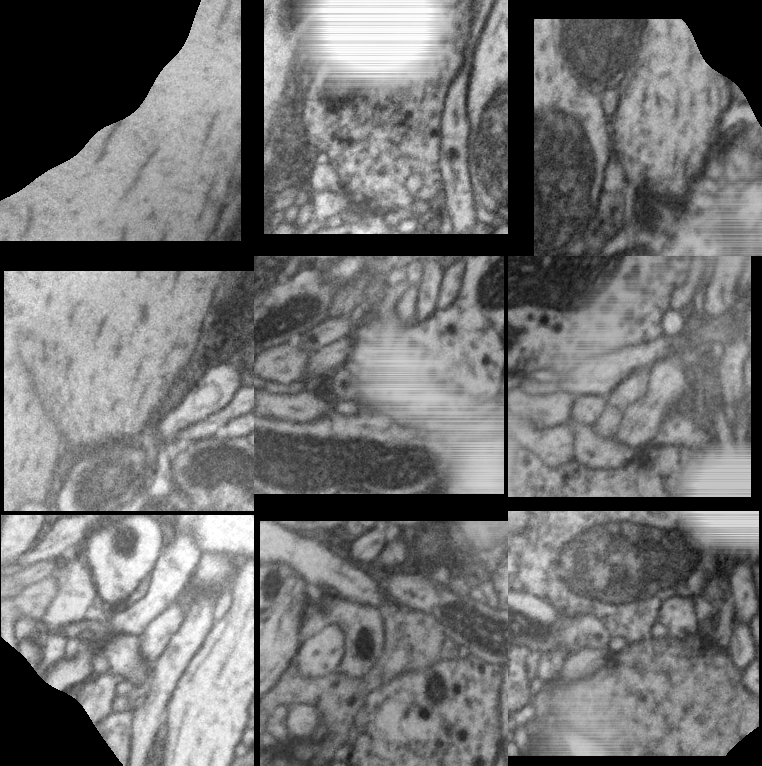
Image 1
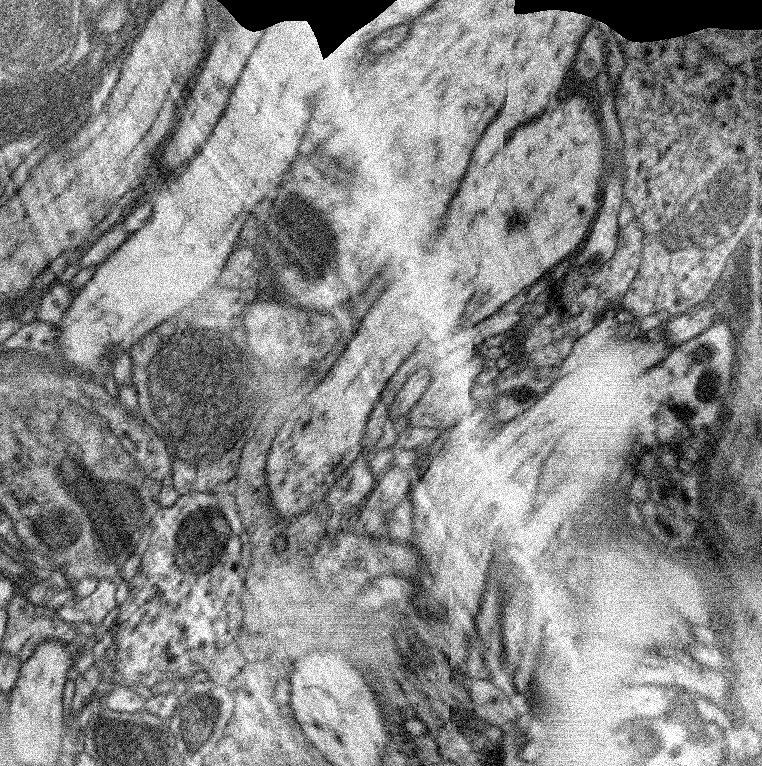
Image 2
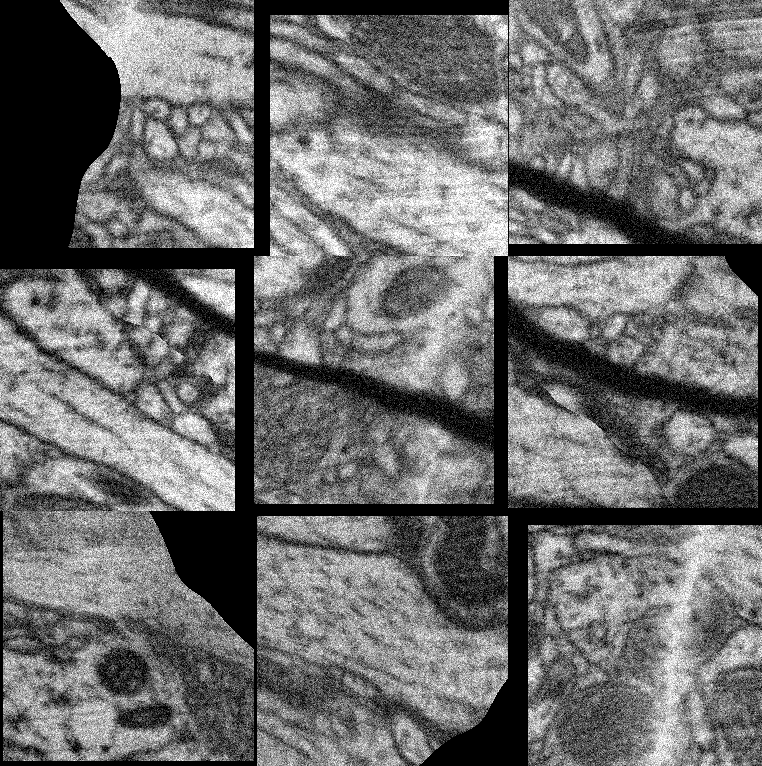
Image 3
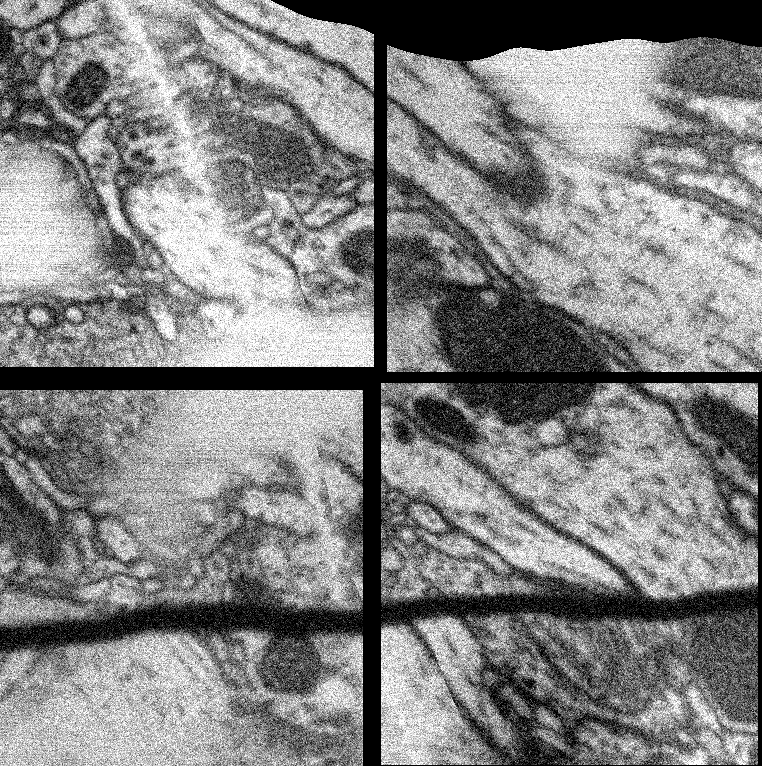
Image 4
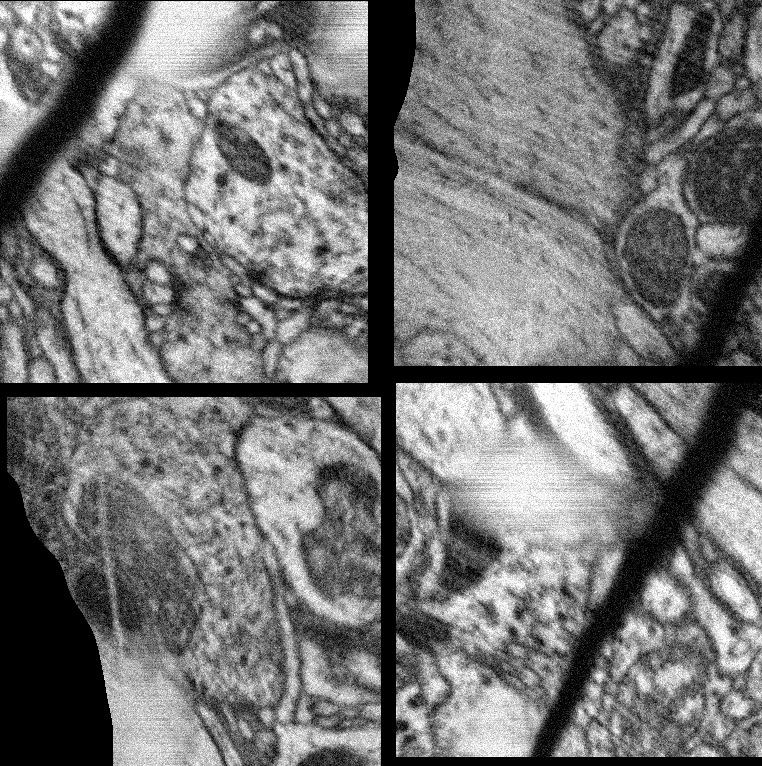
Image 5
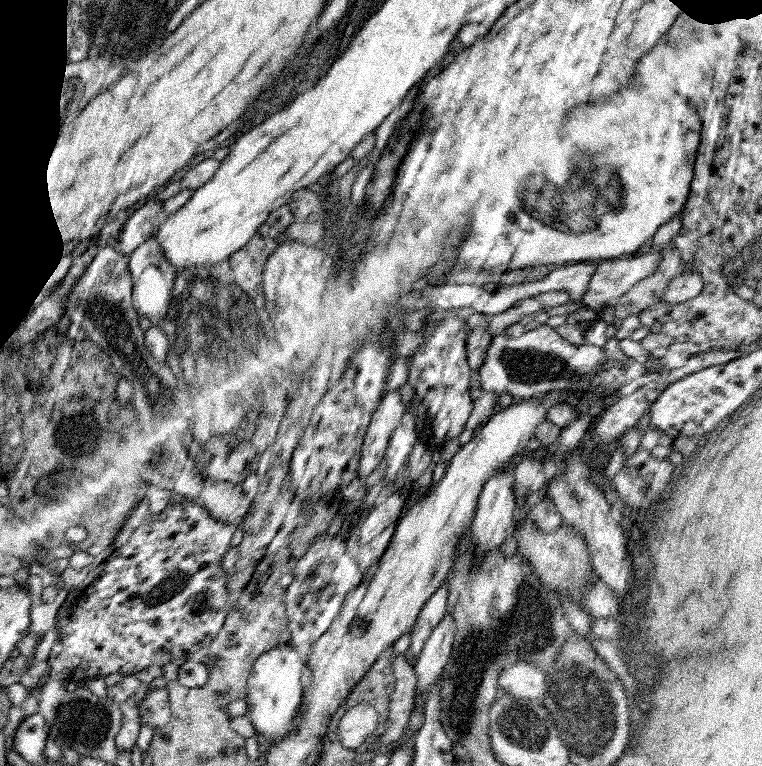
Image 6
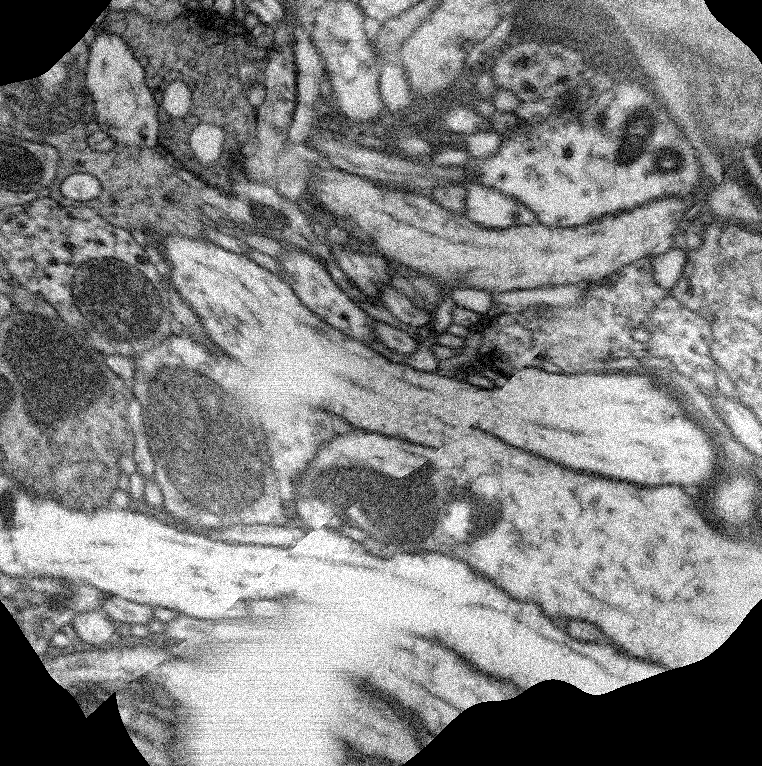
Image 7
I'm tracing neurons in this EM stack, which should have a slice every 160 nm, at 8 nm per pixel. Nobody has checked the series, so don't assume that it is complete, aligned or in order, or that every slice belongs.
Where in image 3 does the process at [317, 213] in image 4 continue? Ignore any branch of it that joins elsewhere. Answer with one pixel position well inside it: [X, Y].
[698, 729]

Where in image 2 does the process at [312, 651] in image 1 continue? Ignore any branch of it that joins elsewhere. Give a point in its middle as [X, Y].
[333, 708]

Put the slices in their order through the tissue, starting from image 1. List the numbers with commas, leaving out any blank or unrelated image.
1, 5, 6, 2, 7, 3, 4

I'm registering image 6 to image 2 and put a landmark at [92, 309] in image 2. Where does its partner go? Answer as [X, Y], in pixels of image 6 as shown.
[159, 248]

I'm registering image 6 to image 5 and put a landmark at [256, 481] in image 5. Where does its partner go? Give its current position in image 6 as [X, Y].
[691, 159]

